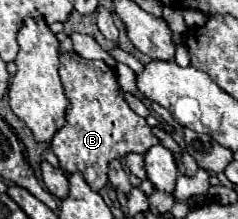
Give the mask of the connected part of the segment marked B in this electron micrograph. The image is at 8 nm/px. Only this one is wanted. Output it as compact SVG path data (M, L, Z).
M74 51L62 53L60 61L60 79L70 101L70 117L64 117L66 125L55 133L51 150L66 173L80 171L86 183L100 191L108 183L108 163L114 157L120 159L128 153L144 155L158 139L150 133L148 123L118 97L116 73L104 61L88 61Z

